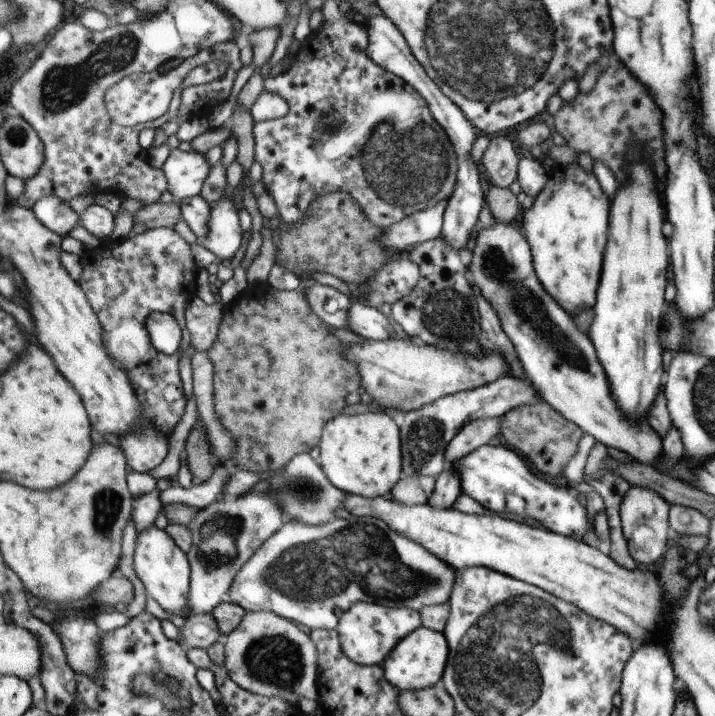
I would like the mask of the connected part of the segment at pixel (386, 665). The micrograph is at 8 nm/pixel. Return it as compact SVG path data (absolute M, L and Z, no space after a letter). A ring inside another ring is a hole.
M419 627L399 640L383 658L381 665L386 679L399 691L417 691L440 682L447 654L449 648L442 632Z

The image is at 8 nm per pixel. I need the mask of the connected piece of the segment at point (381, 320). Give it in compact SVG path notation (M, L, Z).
M356 301L351 302L347 308L347 326L353 334L363 339L385 340L394 334L391 331L391 319L383 316L376 308Z

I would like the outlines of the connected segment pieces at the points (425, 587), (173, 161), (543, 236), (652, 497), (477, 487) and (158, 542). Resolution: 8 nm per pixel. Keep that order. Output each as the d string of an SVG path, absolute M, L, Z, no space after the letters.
M351 516L333 522L311 526L299 520L285 522L263 546L255 550L249 562L236 574L229 590L230 601L247 612L269 611L309 630L335 630L340 611L347 611L351 604L369 602L387 606L406 606L416 611L427 606L448 602L454 586L455 570L442 560L427 554L413 540L395 534L383 520L371 516Z
M193 148L191 151L173 149L163 169L166 172L169 193L179 202L201 194L211 167L205 154Z
M572 162L567 166L554 165L546 171L547 182L541 188L541 192L533 198L529 208L520 210L518 215L526 236L527 244L530 245L530 253L533 257L535 276L542 283L542 288L567 312L577 314L581 310L587 310L595 302L595 290L599 282L601 272L601 256L605 250L607 240L607 216L609 216L609 198L599 185L598 178L591 172L584 171L579 164Z
M632 486L623 494L619 504L620 526L628 546L631 558L641 564L642 568L651 568L659 560L667 548L667 502L657 492L643 486Z
M505 444L500 446L483 445L469 452L448 467L455 470L459 476L459 486L465 496L479 502L483 508L497 514L513 514L523 516L525 520L537 520L544 529L563 536L574 537L575 540L585 540L594 534L593 523L589 520L585 508L577 502L567 488L541 480L531 468L525 464L521 456L509 450Z
M153 524L149 530L138 532L136 536L136 546L132 558L132 567L134 573L143 582L145 592L152 597L169 614L175 614L180 617L190 617L190 580L191 580L191 562L186 552L166 529L159 529Z

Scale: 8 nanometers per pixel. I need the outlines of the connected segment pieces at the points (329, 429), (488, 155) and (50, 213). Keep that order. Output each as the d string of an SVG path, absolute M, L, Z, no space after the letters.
M386 413L340 414L326 424L319 462L327 478L350 495L385 496L399 480L399 430Z
M501 134L490 136L480 164L485 168L491 185L507 188L515 180L517 166L513 144L507 138L501 138Z
M46 196L39 200L33 208L37 218L53 232L63 238L77 226L80 226L81 216L77 214L69 202L58 196Z

